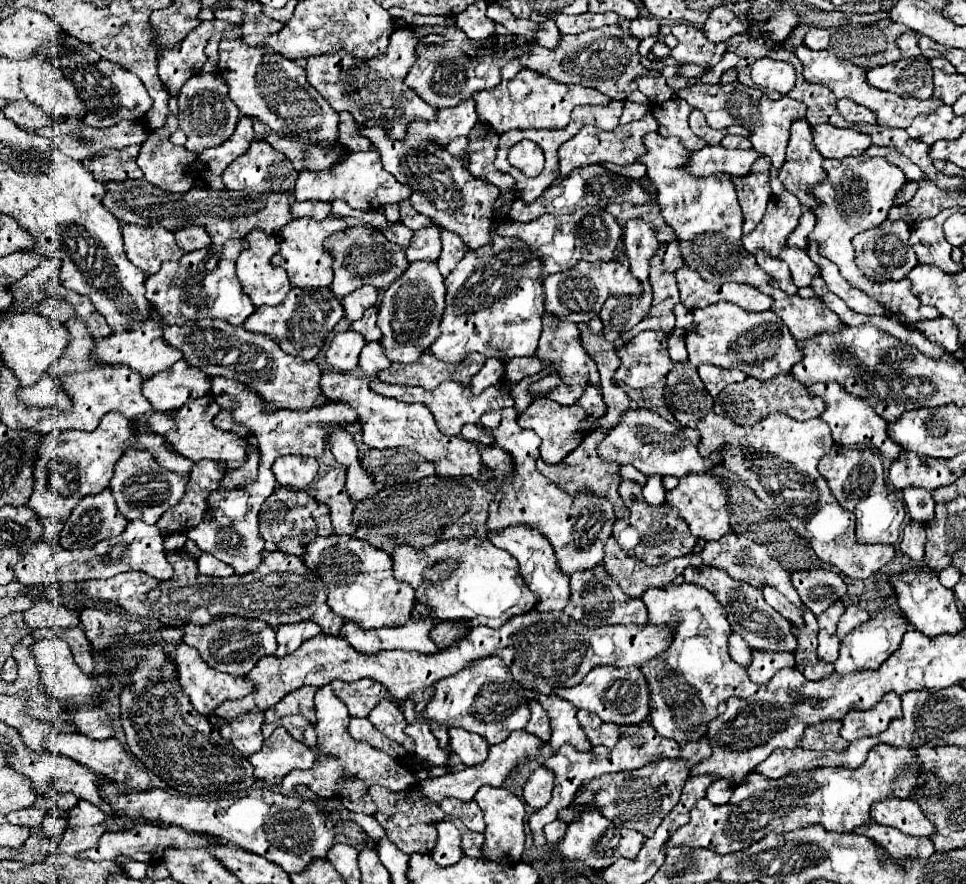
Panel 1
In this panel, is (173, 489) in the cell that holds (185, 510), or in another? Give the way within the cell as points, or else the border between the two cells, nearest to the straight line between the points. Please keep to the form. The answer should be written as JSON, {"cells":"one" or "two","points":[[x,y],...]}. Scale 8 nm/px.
{"cells":"two","points":[[156,524],[168,509],[171,509],[182,500],[182,497],[186,494],[190,475]]}

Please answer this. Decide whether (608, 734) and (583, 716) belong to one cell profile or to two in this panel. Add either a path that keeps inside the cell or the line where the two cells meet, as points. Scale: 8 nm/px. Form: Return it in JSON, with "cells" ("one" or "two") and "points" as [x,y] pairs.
{"cells":"two","points":[[583,729],[598,728],[600,727],[600,725],[602,725],[602,723]]}

